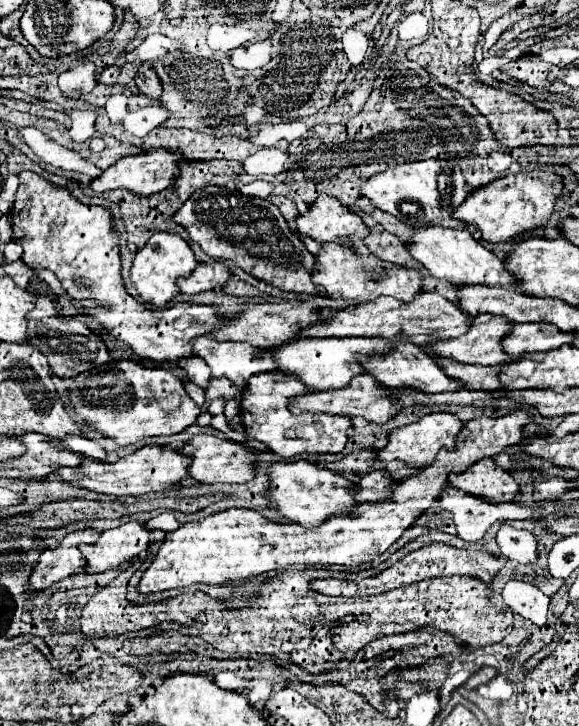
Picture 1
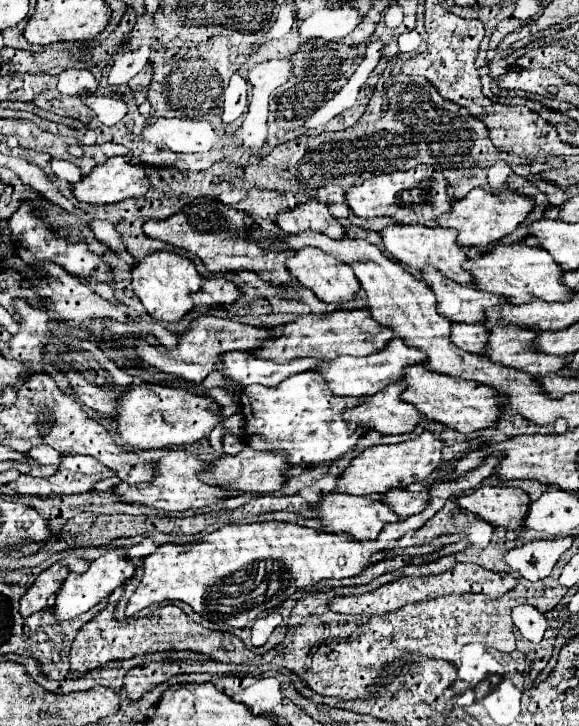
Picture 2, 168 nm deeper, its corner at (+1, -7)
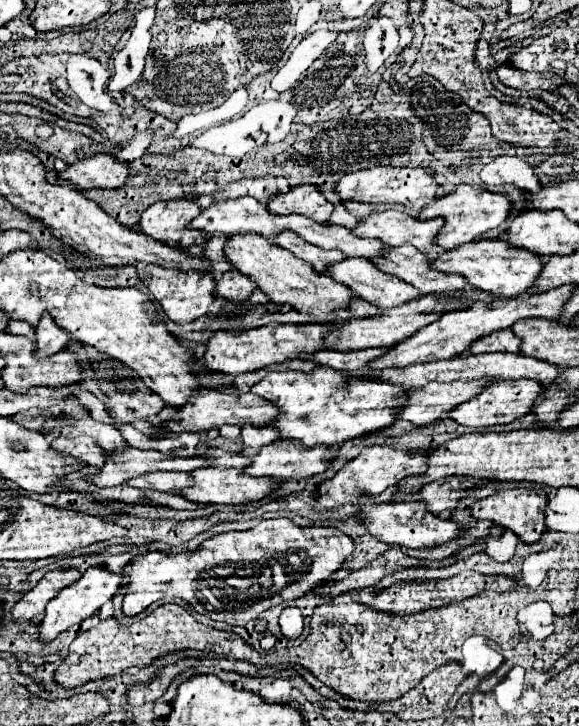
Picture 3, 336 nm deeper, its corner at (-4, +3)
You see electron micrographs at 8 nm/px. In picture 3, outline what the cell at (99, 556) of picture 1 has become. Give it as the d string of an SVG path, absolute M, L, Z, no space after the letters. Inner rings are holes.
M103 566L89 568L75 584L71 584L67 590L61 590L61 592L57 594L57 598L53 598L53 600L47 604L45 618L43 618L41 628L39 628L39 640L41 640L41 644L47 644L47 642L55 640L61 632L69 630L73 624L79 624L79 622L83 622L85 618L89 618L89 616L93 616L95 612L99 612L99 608L101 608L109 598L113 598L113 596L119 592L121 582L123 582L123 574L107 572Z

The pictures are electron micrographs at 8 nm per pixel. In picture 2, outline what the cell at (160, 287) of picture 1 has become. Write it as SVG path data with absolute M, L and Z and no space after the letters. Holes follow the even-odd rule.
M168 250L152 252L132 268L132 290L154 320L178 322L186 312L194 308L190 294L196 292L200 286L202 286L202 276L196 272L194 262L178 252L168 252Z

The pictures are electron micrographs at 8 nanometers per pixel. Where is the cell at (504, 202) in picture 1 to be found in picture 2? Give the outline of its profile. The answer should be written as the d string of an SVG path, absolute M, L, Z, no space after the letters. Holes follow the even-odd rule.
M474 188L470 190L462 200L458 200L452 208L452 214L442 214L438 218L438 226L450 226L458 230L458 244L462 246L478 246L484 248L488 244L498 242L500 238L512 234L530 214L530 210L534 208L534 198L530 196L522 196L514 190L502 190L498 194L494 192L486 192L482 188Z

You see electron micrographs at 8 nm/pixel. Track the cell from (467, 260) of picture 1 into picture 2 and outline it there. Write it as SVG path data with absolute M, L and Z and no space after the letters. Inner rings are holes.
M394 224L382 230L382 238L384 238L384 246L386 250L404 266L408 268L424 268L424 266L432 266L436 270L440 270L444 276L466 284L466 286L474 286L474 278L470 276L470 272L466 272L462 268L462 264L466 260L470 260L466 256L464 246L460 246L456 242L456 234L450 228L426 228L422 224L414 224L414 226L404 226L404 224Z

